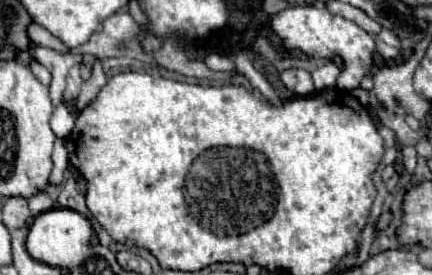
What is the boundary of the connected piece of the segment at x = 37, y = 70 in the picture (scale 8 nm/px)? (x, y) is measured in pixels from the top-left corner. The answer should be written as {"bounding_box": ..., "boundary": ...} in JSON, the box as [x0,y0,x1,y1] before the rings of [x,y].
{"bounding_box":[29,56,51,86],"boundary":[[[31,56],[31,62],[29,62],[29,68],[31,68],[31,72],[35,74],[35,78],[37,78],[41,84],[49,86],[49,82],[51,82],[51,72],[49,72],[45,66],[41,66],[33,56]]]}

